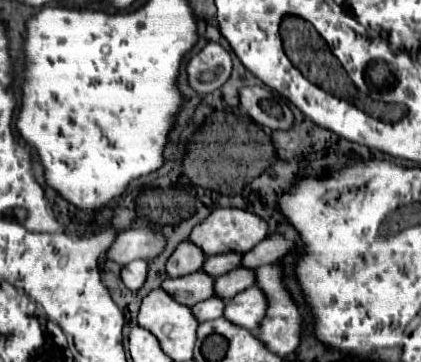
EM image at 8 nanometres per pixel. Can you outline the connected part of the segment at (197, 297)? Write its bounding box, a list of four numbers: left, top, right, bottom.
[162,271,214,307]

